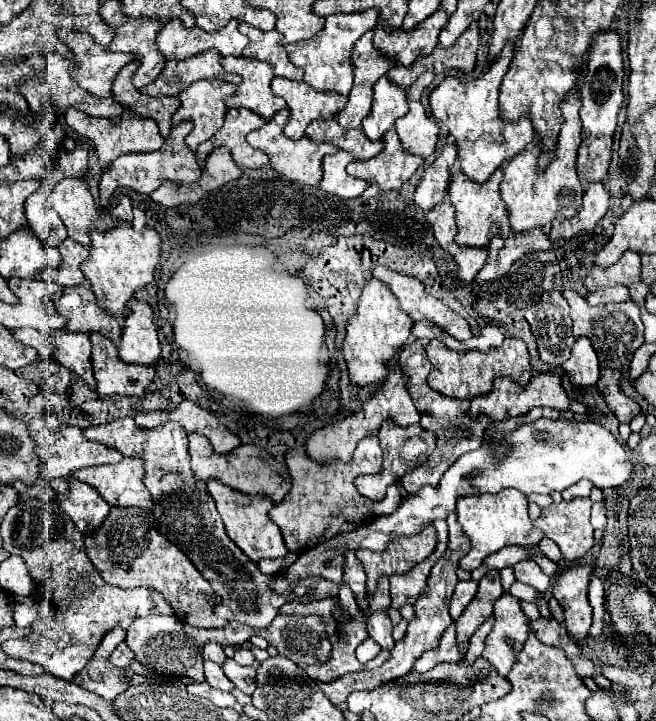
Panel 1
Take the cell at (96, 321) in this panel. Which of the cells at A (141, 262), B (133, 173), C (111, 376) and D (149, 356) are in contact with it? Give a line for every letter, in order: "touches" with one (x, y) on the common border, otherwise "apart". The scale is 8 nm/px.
A: touches (98, 303)
B: apart
C: touches (104, 337)
D: touches (120, 332)

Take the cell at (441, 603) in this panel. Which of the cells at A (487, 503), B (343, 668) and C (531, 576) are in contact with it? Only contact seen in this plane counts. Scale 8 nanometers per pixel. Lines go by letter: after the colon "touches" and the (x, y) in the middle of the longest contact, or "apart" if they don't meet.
A: touches (463, 534)
B: touches (339, 677)
C: apart

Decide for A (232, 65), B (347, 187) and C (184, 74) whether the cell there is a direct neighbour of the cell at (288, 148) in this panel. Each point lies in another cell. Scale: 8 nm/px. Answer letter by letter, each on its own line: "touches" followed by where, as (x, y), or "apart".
A: touches (276, 113)
B: touches (321, 165)
C: apart

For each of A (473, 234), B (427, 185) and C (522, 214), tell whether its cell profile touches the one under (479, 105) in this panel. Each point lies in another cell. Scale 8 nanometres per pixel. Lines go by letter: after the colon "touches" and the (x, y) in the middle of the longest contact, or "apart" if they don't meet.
A: touches (473, 180)
B: touches (457, 154)
C: touches (517, 154)

